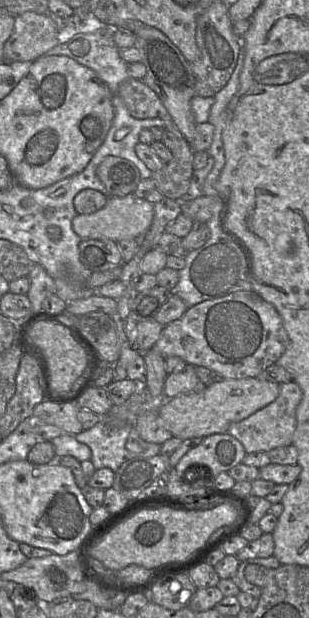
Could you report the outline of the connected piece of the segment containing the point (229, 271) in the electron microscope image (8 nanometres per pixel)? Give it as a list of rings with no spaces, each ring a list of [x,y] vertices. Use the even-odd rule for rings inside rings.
[[[219,195],[211,219],[208,221],[210,238],[206,243],[185,256],[185,267],[179,271],[179,282],[174,290],[187,305],[192,307],[205,300],[223,297],[238,291],[252,290],[250,282],[250,259],[244,247],[240,247],[219,228],[218,218],[222,209]]]

